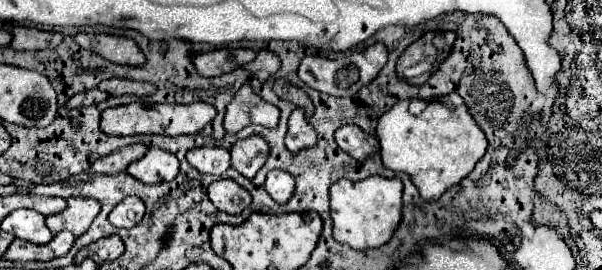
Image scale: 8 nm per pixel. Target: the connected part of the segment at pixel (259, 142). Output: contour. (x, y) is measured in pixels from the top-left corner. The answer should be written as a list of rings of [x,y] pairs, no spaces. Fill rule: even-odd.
[[[252,135],[244,141],[238,141],[232,149],[232,167],[242,173],[248,179],[254,179],[254,175],[260,171],[260,167],[266,163],[270,155],[268,143],[260,135]]]

